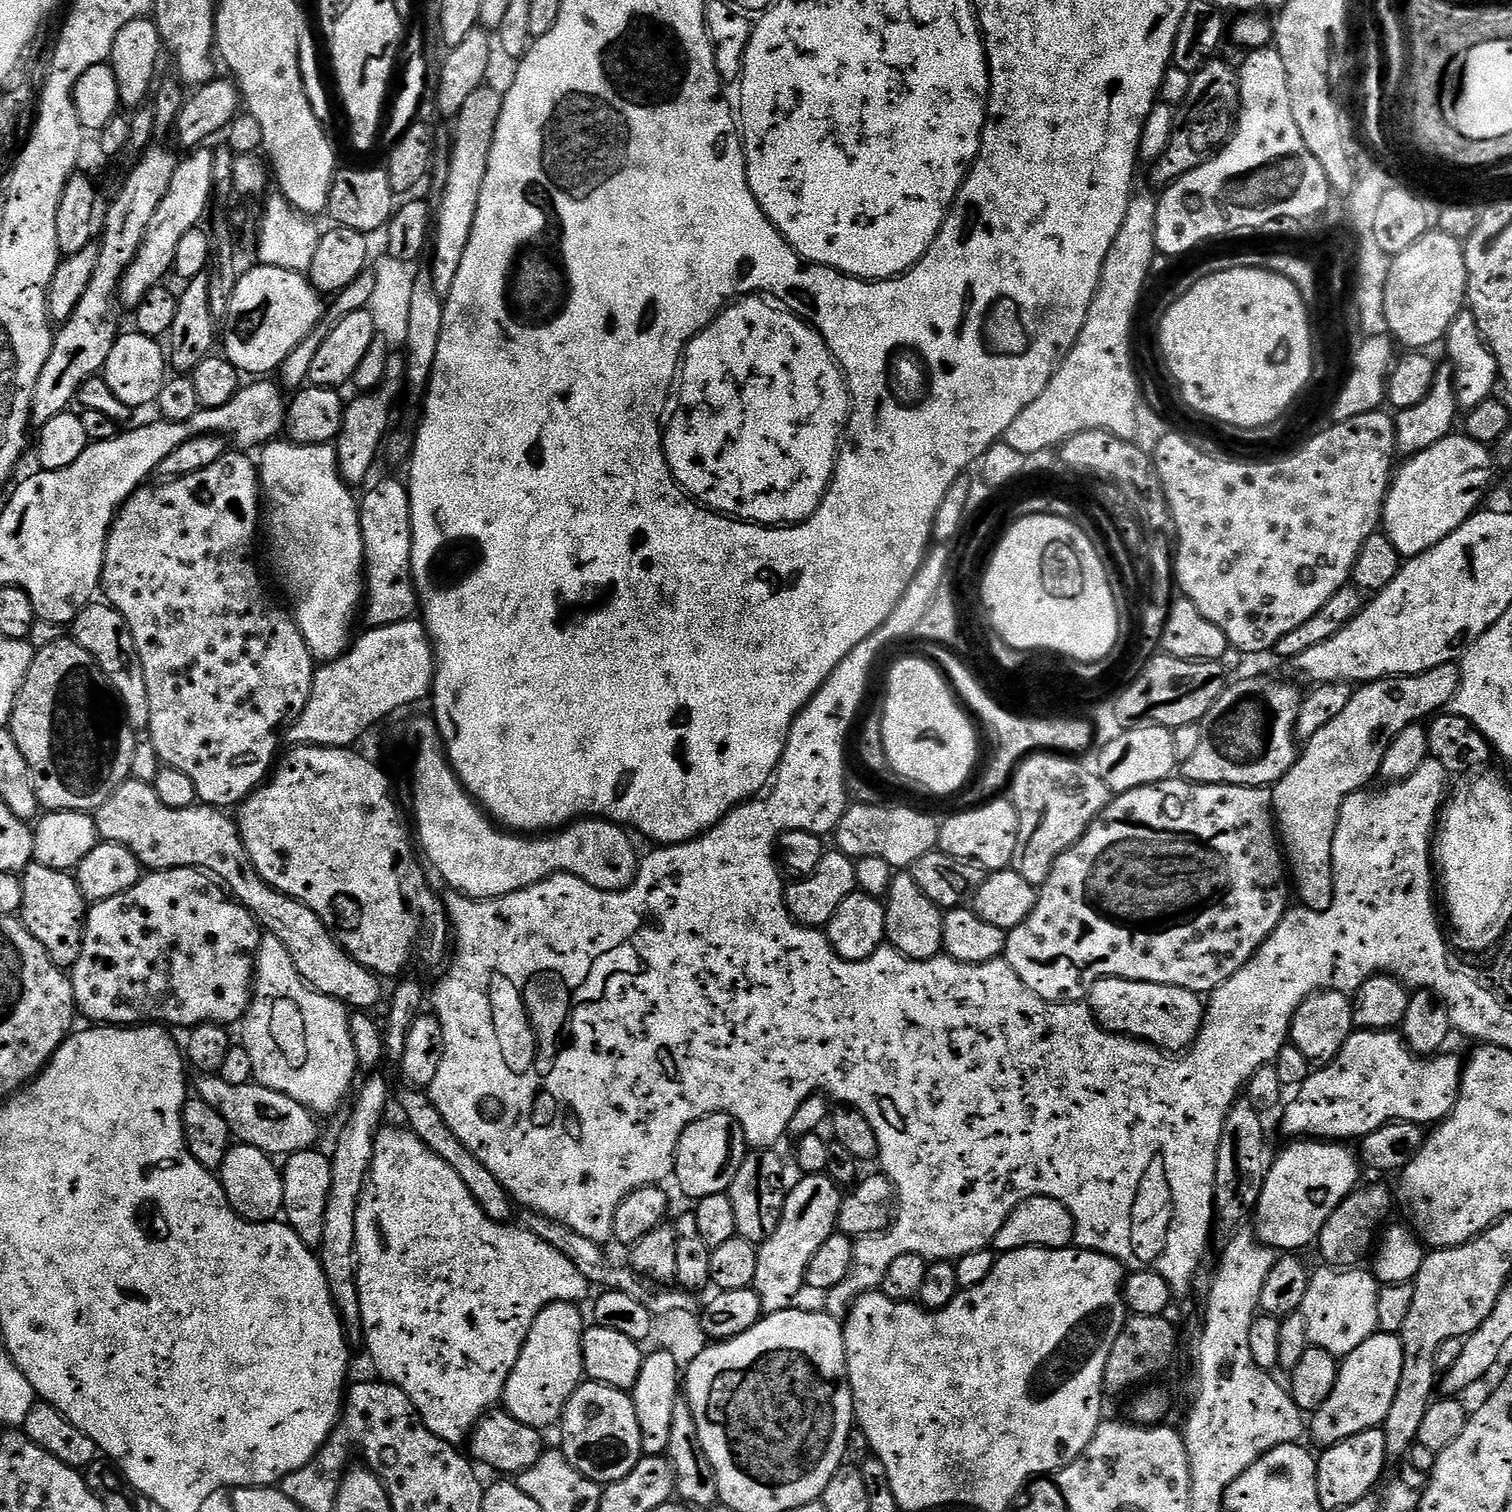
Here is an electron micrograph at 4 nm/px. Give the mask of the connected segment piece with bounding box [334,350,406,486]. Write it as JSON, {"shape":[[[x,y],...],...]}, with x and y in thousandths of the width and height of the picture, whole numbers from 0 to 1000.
{"shape":[[[260,232],[255,239],[255,245],[253,247],[253,253],[246,259],[236,261],[236,265],[230,265],[228,269],[228,276],[225,286],[223,287],[221,296],[222,305],[225,309],[225,315],[231,321],[240,321],[246,309],[249,307],[249,301],[252,301],[253,294],[257,288],[257,277],[259,275],[259,269],[262,264],[265,264],[269,257],[269,239],[267,232]]]}

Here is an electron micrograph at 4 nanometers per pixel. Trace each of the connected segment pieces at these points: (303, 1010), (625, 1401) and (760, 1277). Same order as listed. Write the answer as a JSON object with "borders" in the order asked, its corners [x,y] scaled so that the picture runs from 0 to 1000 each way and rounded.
{"borders":[[[[177,618],[173,618],[172,630],[169,632],[168,655],[160,675],[161,679],[160,692],[165,697],[165,702],[168,704],[167,710],[169,716],[194,726],[194,729],[202,731],[210,739],[214,739],[219,735],[224,735],[225,729],[228,727],[228,728],[231,727],[236,716],[235,692],[231,684],[231,671],[230,665],[209,656],[198,646],[189,626],[187,626],[184,620]]],[[[394,914],[384,915],[380,919],[377,927],[374,930],[373,936],[369,942],[370,946],[370,955],[373,963],[388,978],[390,978],[394,981],[401,983],[414,978],[419,970],[425,968],[425,948],[422,946],[422,935],[419,935],[419,927],[417,923],[413,919],[404,918],[400,915]]],[[[547,776],[542,778],[530,777],[526,784],[521,786],[519,792],[517,806],[505,823],[501,825],[501,838],[499,840],[497,853],[504,861],[504,868],[519,868],[527,862],[529,854],[532,854],[533,837],[536,832],[541,829],[541,826],[546,819],[554,814],[556,808],[556,784]]]]}

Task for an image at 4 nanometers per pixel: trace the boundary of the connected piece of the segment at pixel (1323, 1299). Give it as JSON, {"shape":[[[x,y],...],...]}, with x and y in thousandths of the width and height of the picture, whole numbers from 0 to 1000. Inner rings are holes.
{"shape":[[[873,837],[865,845],[864,858],[859,868],[864,872],[864,882],[867,891],[877,893],[880,897],[892,897],[903,885],[911,880],[911,856],[913,850],[902,837]]]}

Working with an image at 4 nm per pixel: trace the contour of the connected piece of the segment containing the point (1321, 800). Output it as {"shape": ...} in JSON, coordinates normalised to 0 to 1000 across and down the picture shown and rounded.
{"shape":[[[965,438],[948,440],[945,444],[938,444],[937,447],[919,447],[917,450],[909,450],[899,453],[895,457],[890,470],[877,480],[877,483],[872,483],[869,488],[866,488],[862,493],[858,499],[857,506],[847,515],[841,522],[841,536],[843,544],[845,548],[846,555],[848,556],[848,563],[851,567],[851,573],[853,575],[853,582],[856,585],[856,590],[860,592],[859,597],[870,603],[880,602],[882,597],[882,581],[881,580],[881,560],[882,552],[886,543],[886,534],[891,526],[904,522],[907,515],[911,515],[914,501],[922,491],[922,488],[930,480],[938,479],[949,474],[960,462],[964,462],[966,456]]]}

